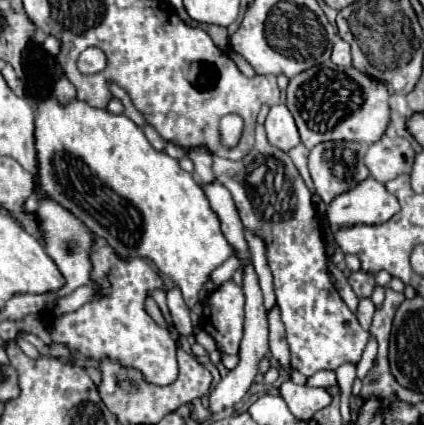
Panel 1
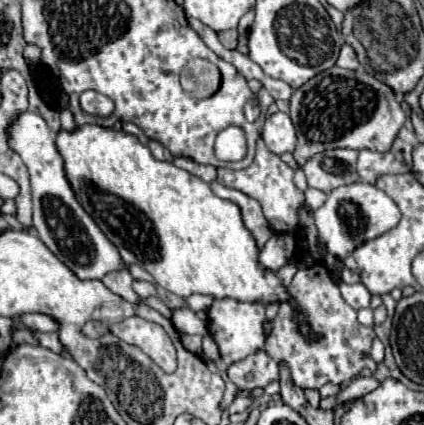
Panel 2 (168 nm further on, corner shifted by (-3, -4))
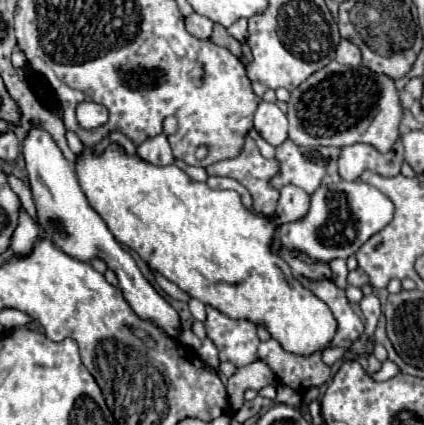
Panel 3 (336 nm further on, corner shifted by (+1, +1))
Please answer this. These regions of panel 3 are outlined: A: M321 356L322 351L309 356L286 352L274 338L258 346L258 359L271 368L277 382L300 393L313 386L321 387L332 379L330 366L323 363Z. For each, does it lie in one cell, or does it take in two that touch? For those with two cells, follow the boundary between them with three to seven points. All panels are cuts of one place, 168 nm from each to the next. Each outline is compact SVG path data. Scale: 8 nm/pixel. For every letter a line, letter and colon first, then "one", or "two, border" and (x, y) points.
A: one

